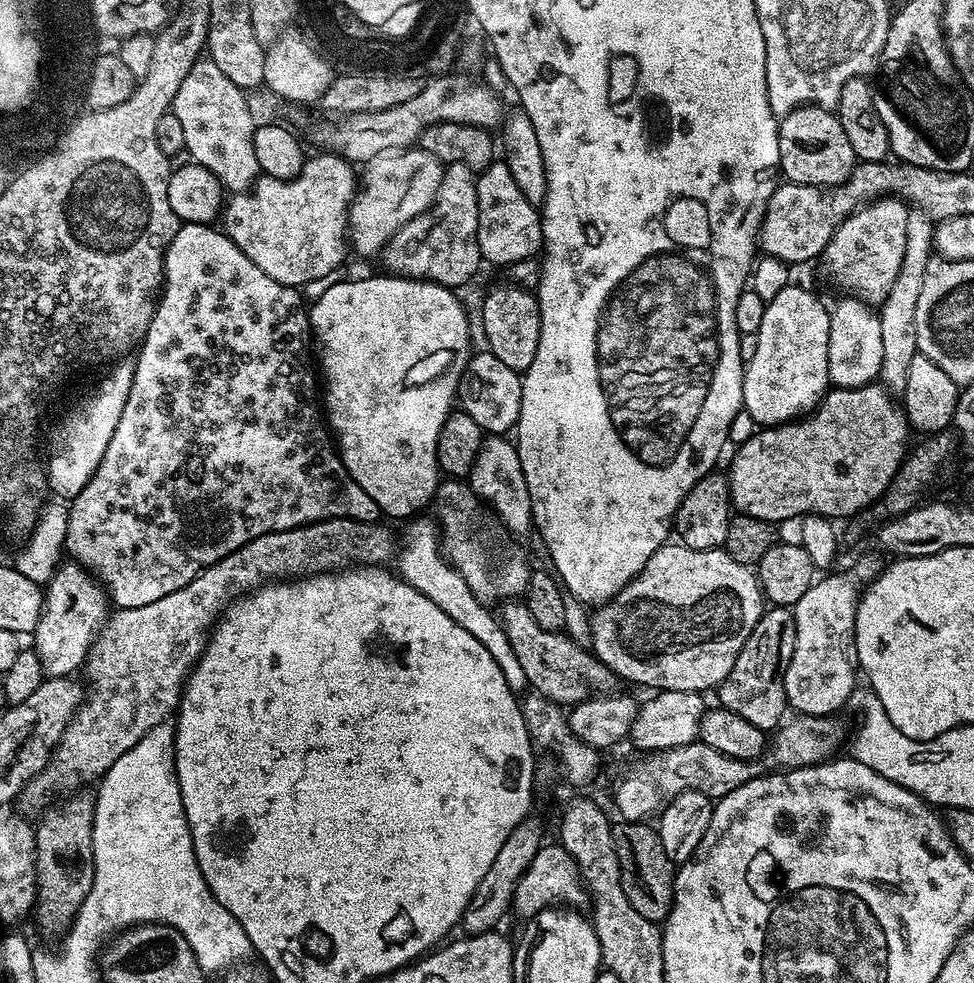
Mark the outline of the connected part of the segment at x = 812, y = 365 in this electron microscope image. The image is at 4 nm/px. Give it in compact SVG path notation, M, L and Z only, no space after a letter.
M796 282L789 283L787 288L778 290L774 298L767 301L762 314L762 326L758 326L758 347L755 355L746 361L744 381L742 382L743 411L753 418L758 426L775 426L799 420L807 416L829 391L828 347L830 346L829 305L823 304L812 292L799 288Z

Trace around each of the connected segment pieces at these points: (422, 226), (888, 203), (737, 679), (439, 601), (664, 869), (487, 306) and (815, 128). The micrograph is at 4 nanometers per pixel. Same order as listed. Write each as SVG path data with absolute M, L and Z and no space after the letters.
M454 162L445 167L436 201L428 211L408 222L394 234L394 238L390 238L382 253L383 260L388 267L385 269L393 276L409 276L411 280L429 280L453 290L459 289L459 284L466 283L479 270L482 257L478 250L478 190L476 176L470 166Z
M887 195L857 208L834 230L822 262L829 278L841 288L841 293L873 306L883 303L894 286L894 278L898 278L898 270L902 270L909 211L909 205L903 199Z
M769 607L754 626L750 638L746 638L730 674L726 674L726 678L721 682L718 689L719 707L738 714L738 718L746 718L746 722L758 726L765 734L779 728L788 708L784 675L794 654L795 633L792 608Z
M417 514L405 524L408 525L404 528L404 536L402 532L402 551L398 556L400 579L414 586L420 594L426 594L426 598L430 598L430 602L434 602L438 610L446 610L446 614L450 614L450 618L454 618L454 622L458 622L462 630L470 630L470 634L474 634L474 638L478 638L478 642L481 642L482 646L485 646L486 650L493 655L494 660L498 662L507 684L516 690L520 690L520 687L523 689L527 685L527 680L522 666L519 665L518 657L512 650L510 640L506 638L499 619L493 613L492 616L488 613L491 611L474 596L470 586L462 578L462 574L449 563L448 557L444 555L437 521L431 515Z
M620 822L612 829L614 850L622 870L622 890L630 898L630 906L642 914L642 918L663 922L667 920L672 909L674 886L676 885L677 865L666 858L662 850L662 838L655 827L648 822Z
M511 282L503 283L485 294L484 305L480 308L480 324L484 327L487 351L492 352L498 362L506 362L510 370L522 374L530 362L534 362L534 354L538 354L540 311L535 295L529 289L520 288Z
M803 104L778 120L778 150L783 179L821 189L845 184L857 166L856 155L842 130L835 111L816 104Z

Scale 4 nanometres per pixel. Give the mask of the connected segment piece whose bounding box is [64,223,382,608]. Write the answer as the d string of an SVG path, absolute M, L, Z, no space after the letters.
M181 223L174 234L164 252L162 291L158 296L156 313L152 315L150 326L139 345L140 357L134 360L134 382L130 382L130 396L126 398L122 418L118 418L114 438L110 438L110 446L106 446L106 454L102 454L90 482L86 482L82 491L71 497L68 504L64 543L67 555L104 585L109 601L116 608L147 606L149 602L158 602L158 598L166 598L166 594L174 594L174 590L182 590L182 586L190 583L199 572L246 546L246 542L262 538L262 534L290 530L330 518L362 522L381 519L382 513L374 498L370 498L370 494L366 494L366 490L362 490L362 486L358 486L358 482L354 482L344 469L333 437L322 419L322 408L318 403L318 376L310 351L310 316L305 304L305 297L297 289L274 282L270 274L258 270L258 266L254 266L254 262L250 262L250 258L246 258L246 254L242 254L239 246L219 227L211 223Z

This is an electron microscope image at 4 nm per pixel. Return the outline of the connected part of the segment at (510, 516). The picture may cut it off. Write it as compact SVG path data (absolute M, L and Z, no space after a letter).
M492 434L485 439L466 480L472 491L495 513L509 533L524 532L533 527L532 503L530 490L526 490L526 474L522 474L522 462L518 458L516 445L507 435Z

